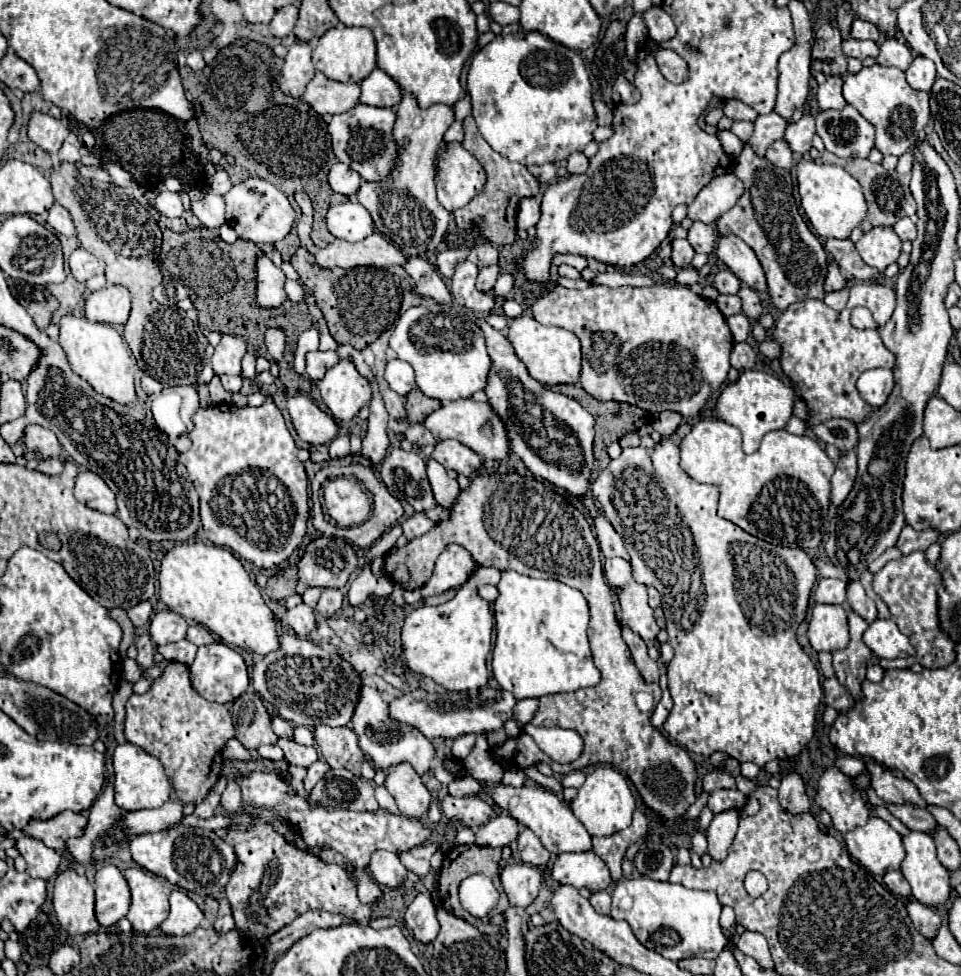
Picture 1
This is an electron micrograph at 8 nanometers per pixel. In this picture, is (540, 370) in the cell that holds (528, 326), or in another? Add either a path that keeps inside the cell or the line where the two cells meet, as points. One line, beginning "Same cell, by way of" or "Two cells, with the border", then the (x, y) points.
Same cell, by way of (538, 348)

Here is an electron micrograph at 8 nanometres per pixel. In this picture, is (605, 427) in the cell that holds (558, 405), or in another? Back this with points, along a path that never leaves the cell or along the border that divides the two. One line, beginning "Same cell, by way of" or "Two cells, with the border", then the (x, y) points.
Two cells, with the border (547, 386), (548, 389), (577, 400), (583, 408), (588, 409), (595, 417), (594, 465)

